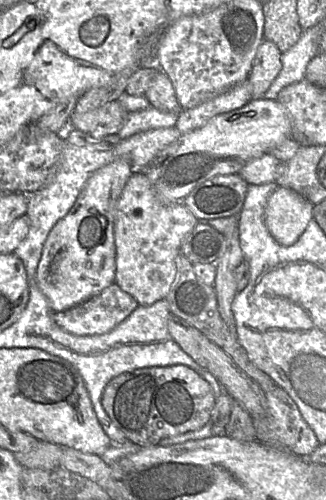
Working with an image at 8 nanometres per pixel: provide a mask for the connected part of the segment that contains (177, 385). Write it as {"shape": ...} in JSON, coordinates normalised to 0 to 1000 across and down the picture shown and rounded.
{"shape":[[[571,730],[448,734],[383,744],[334,762],[313,810],[393,882],[429,894],[620,856],[647,838],[663,794],[644,768]]]}

